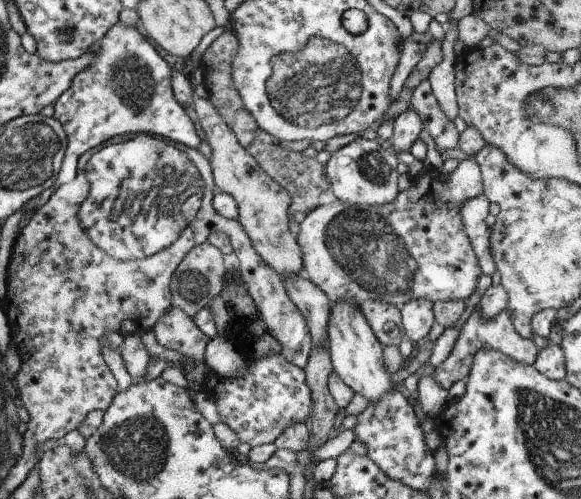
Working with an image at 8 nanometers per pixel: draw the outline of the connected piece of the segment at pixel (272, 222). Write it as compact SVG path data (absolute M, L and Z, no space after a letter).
M195 96L193 108L206 135L207 143L212 149L211 167L217 190L230 194L239 210L239 223L246 230L254 250L260 254L268 266L272 266L280 277L288 274L304 274L302 253L297 237L288 227L288 208L292 197L280 184L276 184L256 159L239 143L233 130L217 113L214 103L209 99Z

